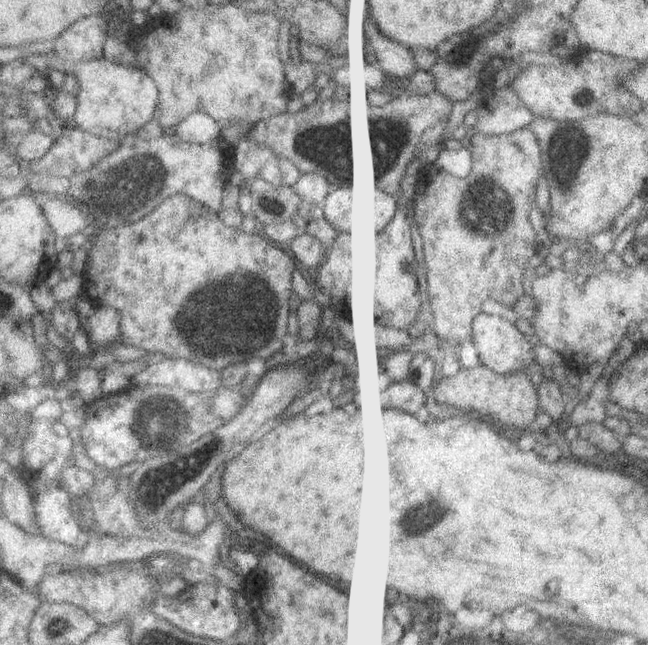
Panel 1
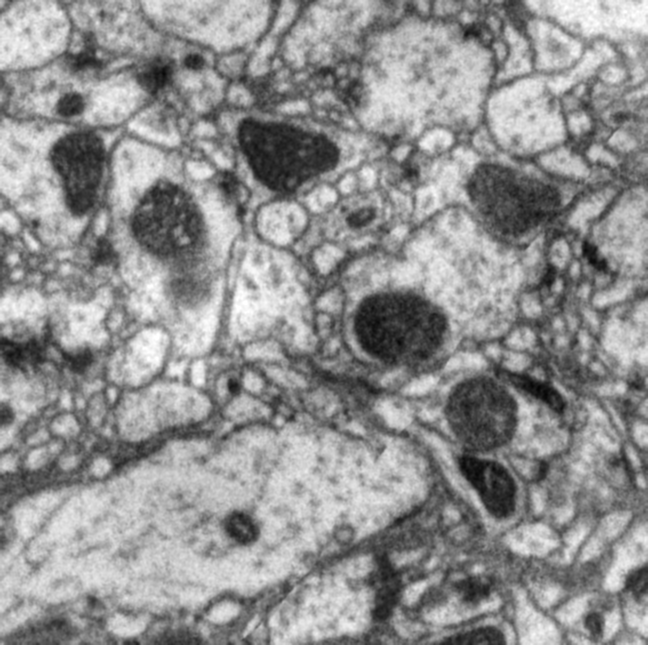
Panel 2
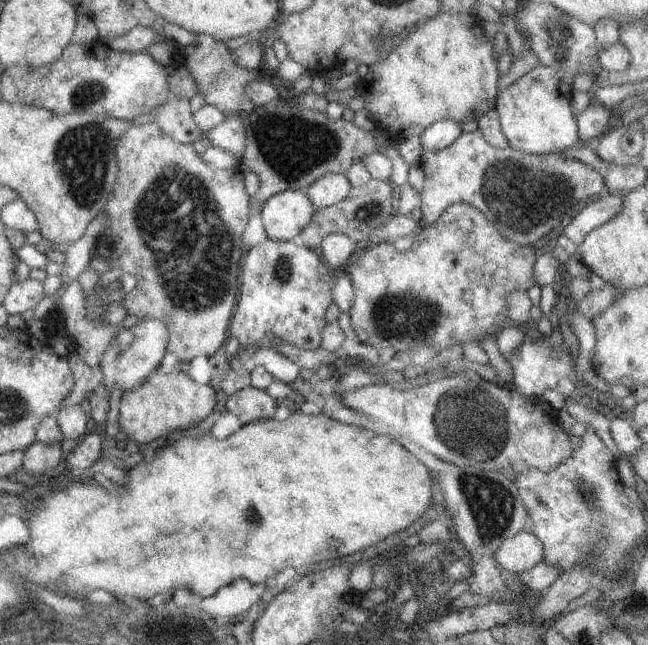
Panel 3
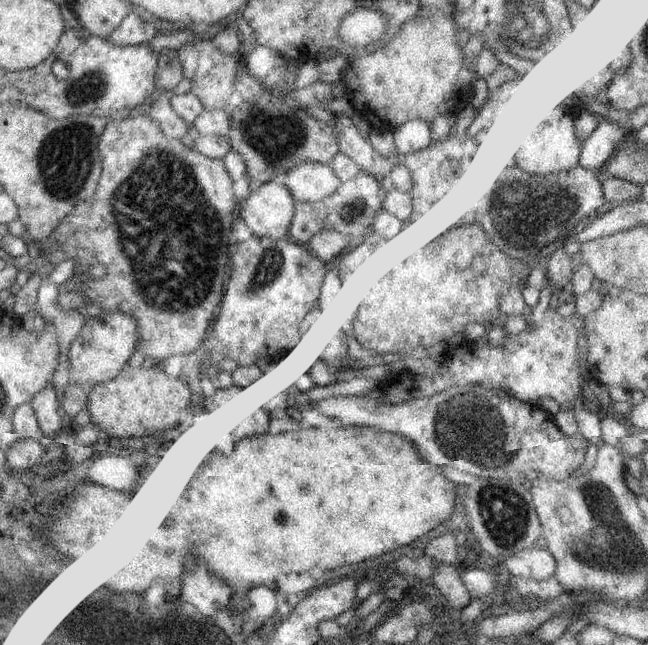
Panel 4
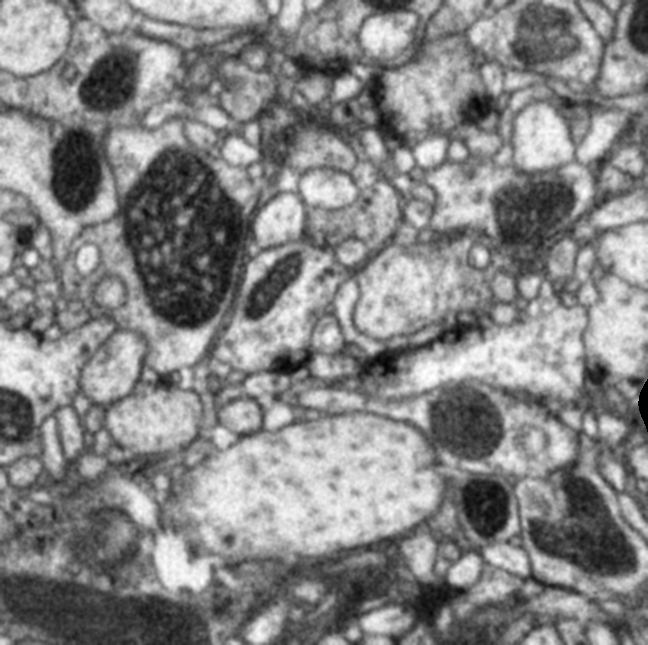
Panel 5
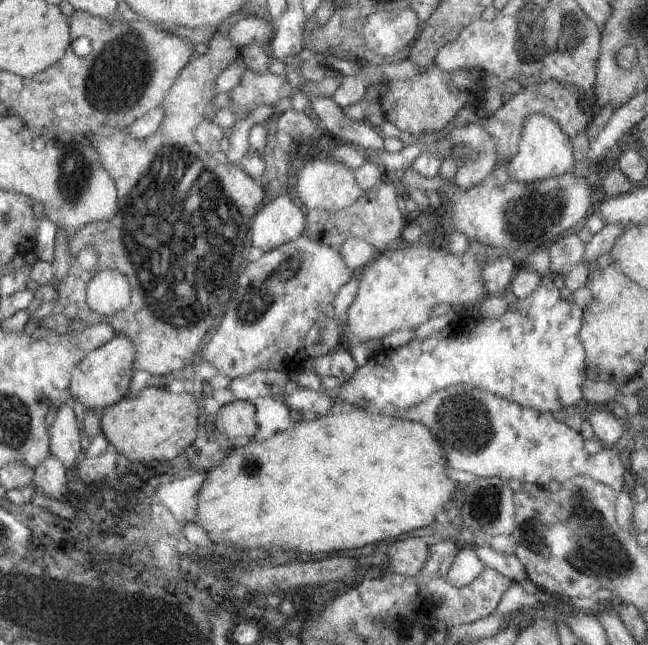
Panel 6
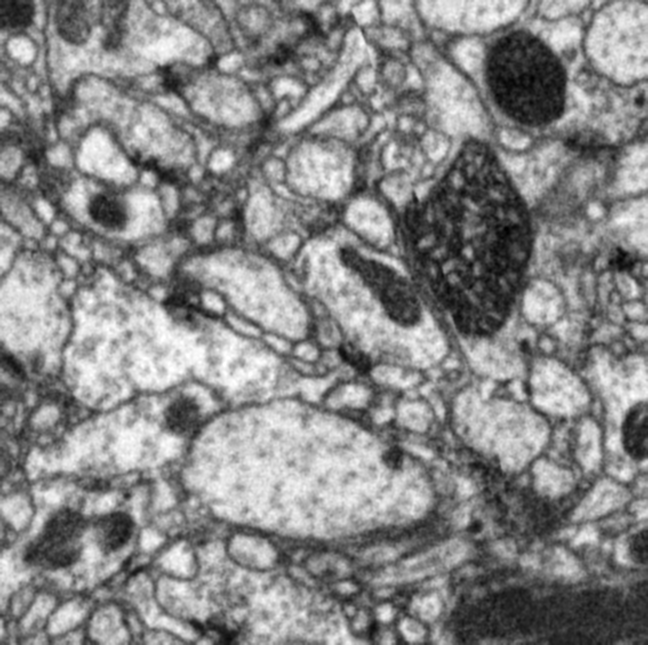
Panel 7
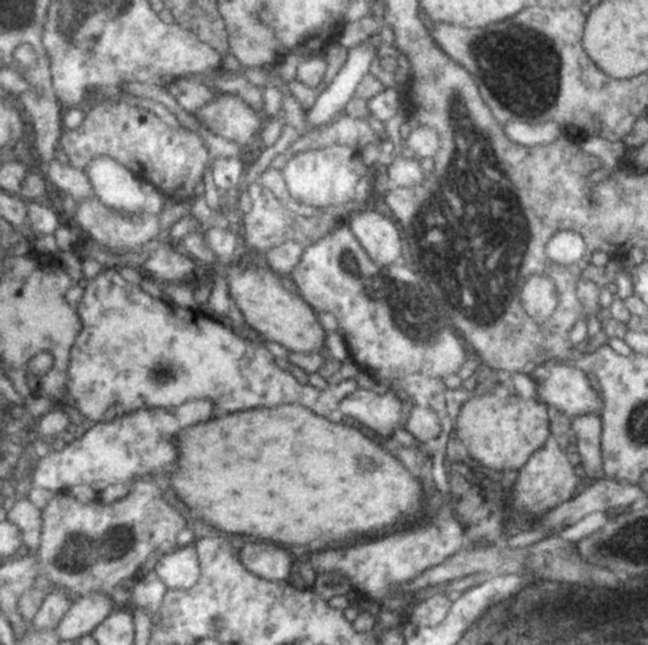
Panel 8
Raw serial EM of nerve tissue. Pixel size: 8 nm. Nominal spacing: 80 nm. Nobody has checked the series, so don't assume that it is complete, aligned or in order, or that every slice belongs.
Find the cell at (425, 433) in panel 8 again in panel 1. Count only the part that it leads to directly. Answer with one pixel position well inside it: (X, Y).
(405, 395)

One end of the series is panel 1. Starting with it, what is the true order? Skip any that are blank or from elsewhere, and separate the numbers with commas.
1, 2, 3, 4, 5, 6, 7, 8

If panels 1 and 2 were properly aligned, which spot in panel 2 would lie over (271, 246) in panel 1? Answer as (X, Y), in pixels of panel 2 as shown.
(361, 256)

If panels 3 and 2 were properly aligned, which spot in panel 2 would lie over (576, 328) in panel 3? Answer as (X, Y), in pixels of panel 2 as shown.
(583, 318)

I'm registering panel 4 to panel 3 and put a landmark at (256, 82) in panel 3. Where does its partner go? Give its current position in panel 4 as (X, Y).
(232, 68)

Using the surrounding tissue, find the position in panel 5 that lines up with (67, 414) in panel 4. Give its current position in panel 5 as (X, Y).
(90, 428)

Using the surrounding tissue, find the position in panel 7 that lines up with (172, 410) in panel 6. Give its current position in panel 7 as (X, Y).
(472, 402)

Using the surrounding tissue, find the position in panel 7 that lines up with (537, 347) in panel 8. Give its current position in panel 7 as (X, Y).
(540, 355)

